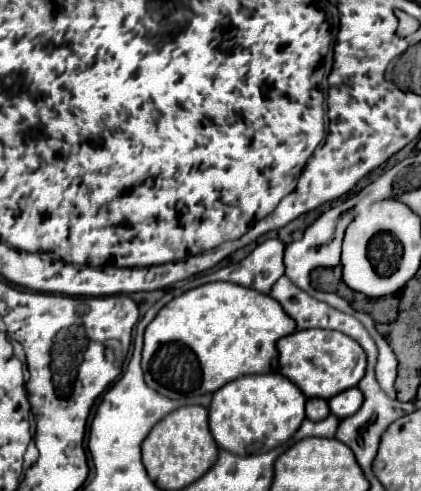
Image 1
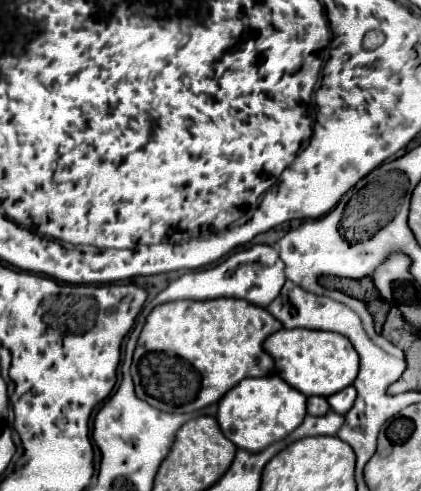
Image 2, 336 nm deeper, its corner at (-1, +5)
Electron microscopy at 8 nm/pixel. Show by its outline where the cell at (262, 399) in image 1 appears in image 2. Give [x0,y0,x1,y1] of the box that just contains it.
[217,376,305,452]

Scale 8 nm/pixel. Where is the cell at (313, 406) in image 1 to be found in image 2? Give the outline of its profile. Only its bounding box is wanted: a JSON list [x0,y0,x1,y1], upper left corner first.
[307,396,329,416]

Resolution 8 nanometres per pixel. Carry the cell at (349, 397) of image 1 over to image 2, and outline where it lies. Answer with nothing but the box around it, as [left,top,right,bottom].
[327,386,357,414]

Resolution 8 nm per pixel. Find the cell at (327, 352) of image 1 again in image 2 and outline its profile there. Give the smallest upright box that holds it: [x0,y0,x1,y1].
[263,328,359,396]

